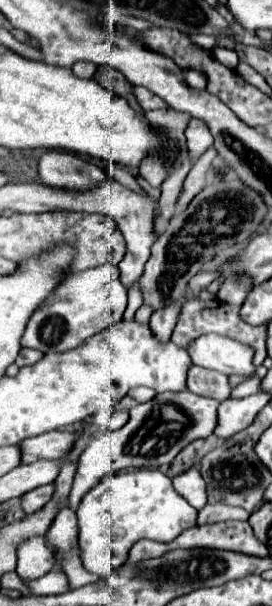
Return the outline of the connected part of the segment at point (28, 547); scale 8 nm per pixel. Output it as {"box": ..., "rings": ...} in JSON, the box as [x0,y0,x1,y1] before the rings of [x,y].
{"box":[16,535,56,581],"rings":[[[40,535],[24,539],[16,547],[16,557],[18,557],[16,573],[24,581],[32,581],[32,579],[46,575],[56,563],[52,551],[46,547],[46,539],[40,537]]]}

